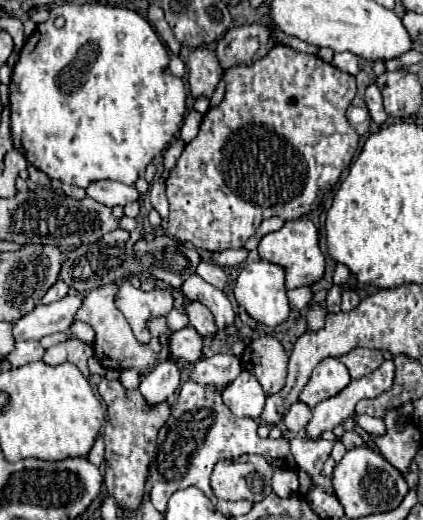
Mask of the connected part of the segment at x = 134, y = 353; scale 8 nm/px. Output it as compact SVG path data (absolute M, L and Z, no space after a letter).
M104 285L102 289L94 289L94 291L88 291L82 299L82 305L80 309L76 311L74 319L76 321L84 321L88 323L94 331L96 331L96 341L94 341L94 355L96 359L106 367L106 369L128 369L128 367L134 367L142 373L150 373L154 363L156 363L156 357L160 353L160 343L158 343L158 335L160 333L166 333L170 335L168 327L166 327L166 319L164 317L158 317L156 321L156 327L154 329L154 339L148 343L148 345L140 345L126 321L126 317L122 317L122 311L118 311L118 307L114 305L114 289L116 285Z

